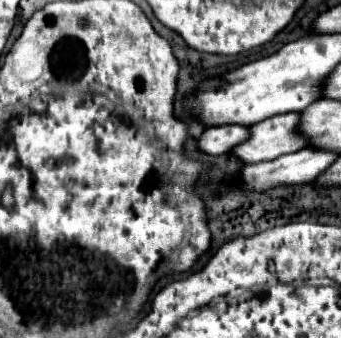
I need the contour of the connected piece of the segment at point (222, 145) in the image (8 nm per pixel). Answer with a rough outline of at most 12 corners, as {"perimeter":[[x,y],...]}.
{"perimeter":[[209,127],[199,147],[209,155],[229,153],[247,141],[249,127]]}

